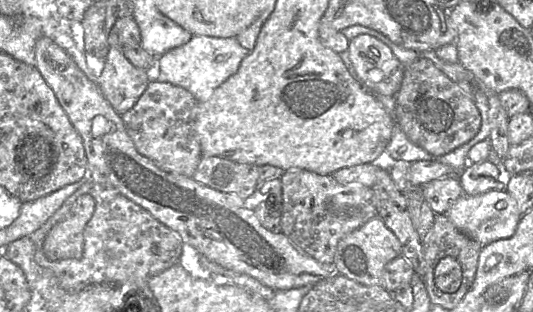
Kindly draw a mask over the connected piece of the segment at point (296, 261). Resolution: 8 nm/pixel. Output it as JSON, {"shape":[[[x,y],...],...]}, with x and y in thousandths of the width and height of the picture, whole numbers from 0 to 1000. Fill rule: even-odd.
{"shape":[[[79,119],[66,141],[66,215],[90,266],[120,349],[135,401],[154,442],[163,503],[163,542],[174,580],[191,583],[221,609],[240,638],[278,676],[304,718],[328,740],[343,782],[355,782],[392,833],[443,872],[467,881],[514,933],[542,929],[574,913],[591,913],[634,878],[627,849],[598,843],[559,801],[531,750],[516,750],[495,731],[477,683],[460,663],[441,622],[402,609],[360,571],[310,548],[265,497],[240,436],[229,372],[195,311],[186,272],[169,256],[135,183],[98,125]]]}

